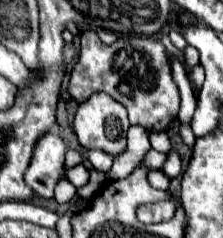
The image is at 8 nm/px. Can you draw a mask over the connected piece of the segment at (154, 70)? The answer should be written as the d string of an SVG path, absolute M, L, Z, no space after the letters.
M80 32L80 56L70 70L68 90L76 104L88 100L90 94L96 92L110 94L124 104L130 124L140 124L146 130L166 130L180 110L180 92L170 74L168 54L162 42L150 36L128 36L106 46L96 32Z

